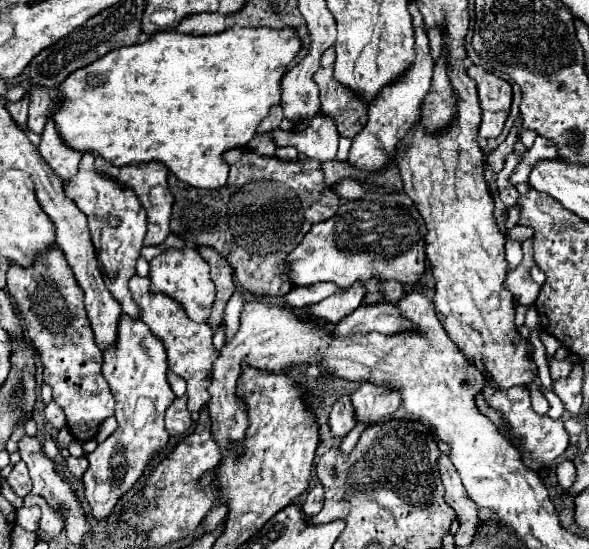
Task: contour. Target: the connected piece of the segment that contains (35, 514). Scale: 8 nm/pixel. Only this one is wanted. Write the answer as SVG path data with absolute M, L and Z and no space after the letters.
M32 506L32 508L20 508L16 510L16 524L36 532L38 530L38 520L40 520L40 506Z

